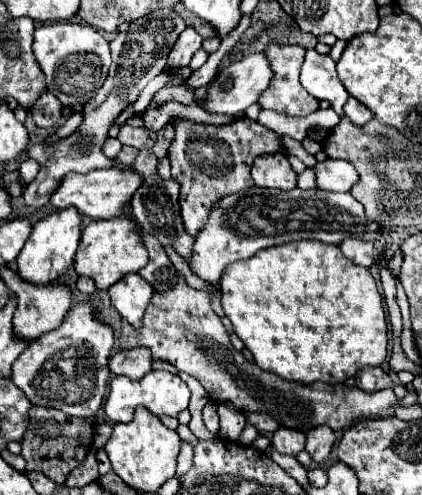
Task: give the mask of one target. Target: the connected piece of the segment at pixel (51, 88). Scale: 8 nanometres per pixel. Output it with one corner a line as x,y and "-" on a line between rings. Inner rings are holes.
54,22
42,24
34,32
32,44
34,56
40,68
46,74
48,92
52,92
64,106
86,104
96,90
104,84
110,68
110,48
104,40
102,32
94,30
88,24
72,24
72,22

